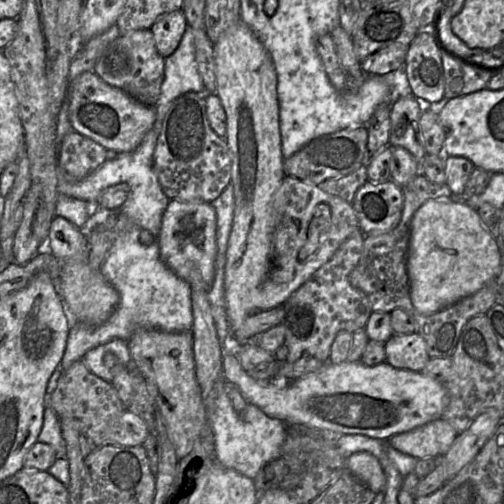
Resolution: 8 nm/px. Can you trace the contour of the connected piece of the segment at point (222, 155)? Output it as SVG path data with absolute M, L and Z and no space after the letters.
M187 92L174 99L154 150L154 170L165 195L180 201L212 203L231 182L231 169L229 146L210 127L205 95Z

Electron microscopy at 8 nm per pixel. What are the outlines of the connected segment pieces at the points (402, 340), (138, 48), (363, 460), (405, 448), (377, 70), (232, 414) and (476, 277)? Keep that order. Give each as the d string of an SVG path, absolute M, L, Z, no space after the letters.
M417 332L393 334L384 345L385 361L398 369L421 371L431 358L425 340Z
M150 29L129 31L109 43L98 55L93 72L108 85L122 90L136 101L154 106L164 79L165 58L155 46Z
M354 452L346 457L346 468L375 494L384 492L386 476L376 456L369 452Z
M442 418L434 419L387 440L394 449L419 458L440 457L453 444L458 433Z
M393 44L368 56L360 66L367 75L386 75L403 68L408 46Z
M225 381L214 391L214 411L209 413L209 425L214 436L214 456L224 467L233 469L248 478L255 478L270 461L282 456L288 436L287 424L265 414L259 407L248 403L239 414L226 393Z
M460 198L426 201L411 220L407 274L414 308L420 314L431 315L476 293L500 274L501 255L498 241L482 224L477 209Z

